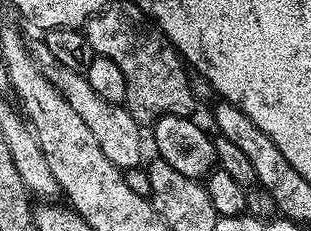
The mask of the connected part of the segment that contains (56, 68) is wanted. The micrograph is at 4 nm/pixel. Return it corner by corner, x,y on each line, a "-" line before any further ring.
42,41
31,44
30,54
36,63
36,68
46,77
46,81
50,81
50,85
66,99
70,109
74,109
74,113
78,113
78,117
82,117
82,121
86,121
90,133
94,133
94,138
98,140
98,146
102,148
102,153
106,153
106,157
110,157
114,166
121,169
141,166
140,158
144,155
144,139
140,136
142,127
128,112
128,108
119,103
102,101
102,97
98,97
98,93
94,93
87,75
74,73
74,69
62,65
59,61
54,61
50,49
46,49
46,45

